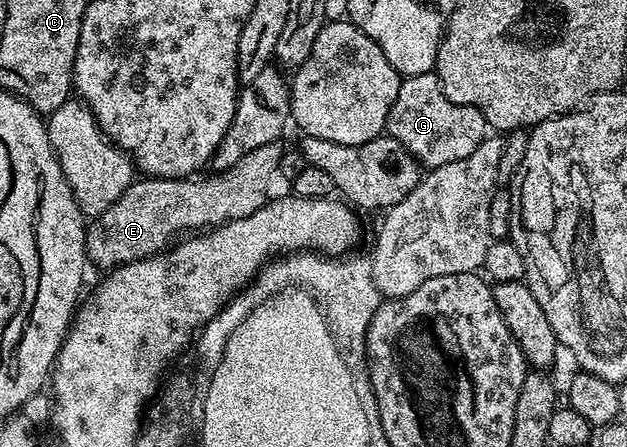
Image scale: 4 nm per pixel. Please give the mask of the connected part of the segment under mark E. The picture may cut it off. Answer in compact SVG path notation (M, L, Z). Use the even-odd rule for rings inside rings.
M281 141L263 144L262 147L248 152L248 156L240 156L232 168L211 173L212 176L191 176L188 178L151 178L139 177L127 188L124 196L116 200L100 217L93 219L86 227L86 257L91 267L99 266L102 272L109 272L115 266L123 266L125 262L135 262L141 258L151 258L167 249L179 236L191 232L205 232L215 226L223 226L226 222L240 220L244 216L252 216L271 197L270 185L279 177L278 165L284 153Z

